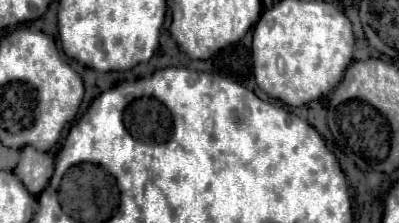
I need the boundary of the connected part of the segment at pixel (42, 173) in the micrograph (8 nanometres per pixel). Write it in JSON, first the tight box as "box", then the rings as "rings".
{"box":[16,151,54,195],"rings":[[[26,151],[22,155],[22,159],[16,165],[16,175],[22,179],[22,183],[26,185],[26,189],[32,195],[40,195],[42,193],[42,185],[48,183],[48,179],[52,177],[54,171],[54,157],[50,159],[50,155],[30,155],[30,151]]]}

